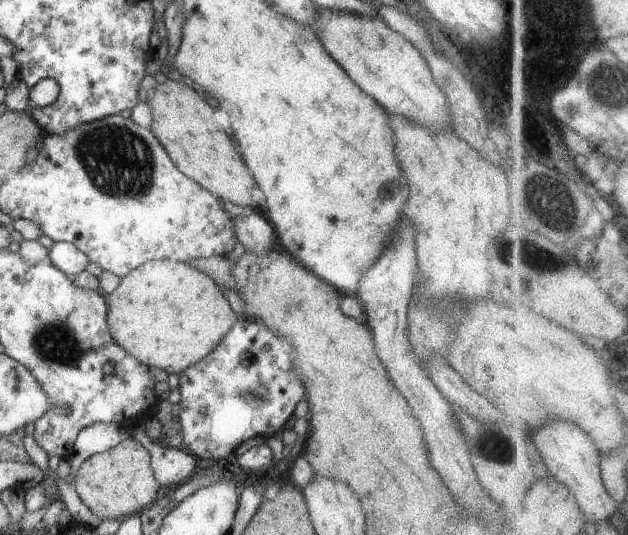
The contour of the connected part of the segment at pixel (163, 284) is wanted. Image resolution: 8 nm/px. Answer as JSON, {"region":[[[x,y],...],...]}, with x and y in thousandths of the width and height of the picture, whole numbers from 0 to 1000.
{"region":[[[240,486],[225,493],[193,518],[189,535],[166,559],[180,636],[232,688],[253,688],[282,703],[338,658],[377,602],[377,587],[346,531],[285,488]]]}

